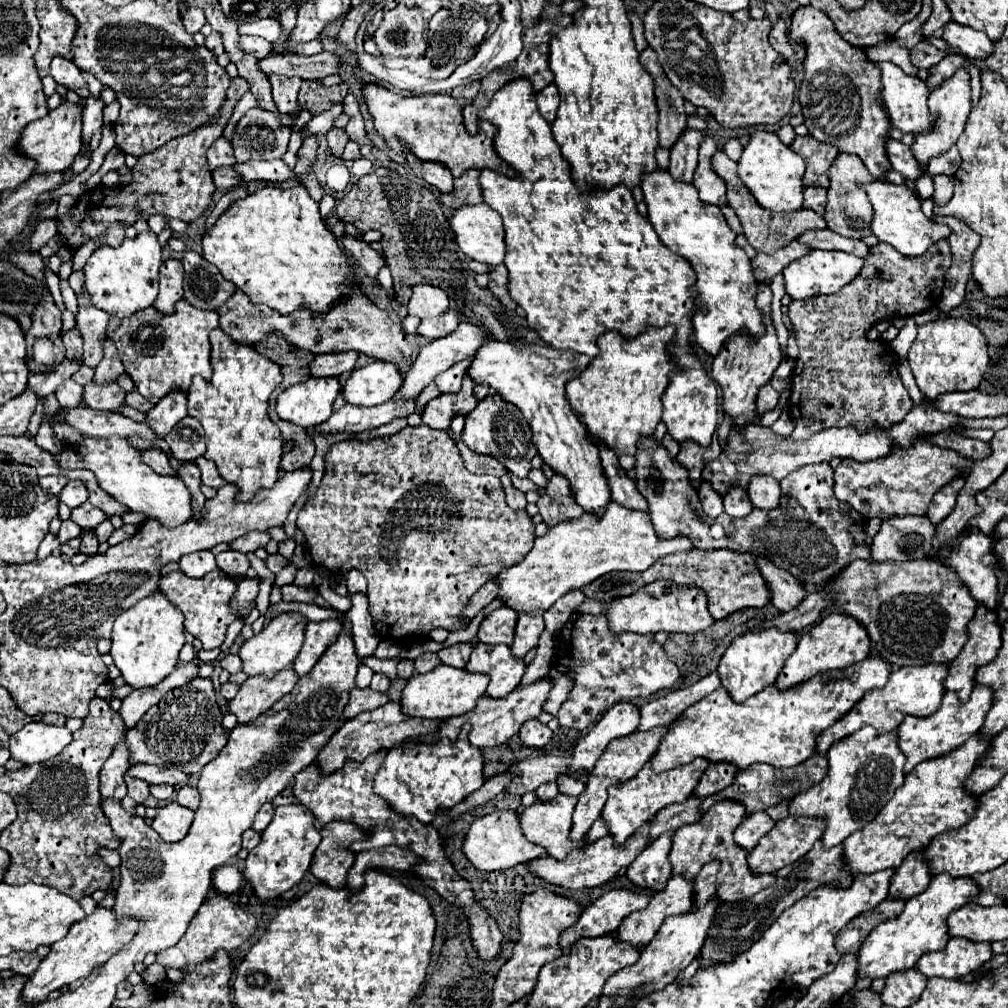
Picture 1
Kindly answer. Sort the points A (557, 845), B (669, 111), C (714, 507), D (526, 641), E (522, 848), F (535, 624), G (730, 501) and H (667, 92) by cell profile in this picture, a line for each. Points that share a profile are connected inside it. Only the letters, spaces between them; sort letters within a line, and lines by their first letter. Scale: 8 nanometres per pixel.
A
B H
C
D F
E
G

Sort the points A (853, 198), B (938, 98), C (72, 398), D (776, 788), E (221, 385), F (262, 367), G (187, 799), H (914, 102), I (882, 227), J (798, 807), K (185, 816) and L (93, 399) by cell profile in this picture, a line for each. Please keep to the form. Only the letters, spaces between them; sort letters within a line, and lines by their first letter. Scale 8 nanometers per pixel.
A
B
C
D
E F
G
H
I
J
K
L

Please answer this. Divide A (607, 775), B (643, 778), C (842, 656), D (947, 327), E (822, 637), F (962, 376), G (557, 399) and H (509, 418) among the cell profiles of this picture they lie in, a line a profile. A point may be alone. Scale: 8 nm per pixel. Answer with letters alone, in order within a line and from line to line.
A
B
C E
D F
G
H

